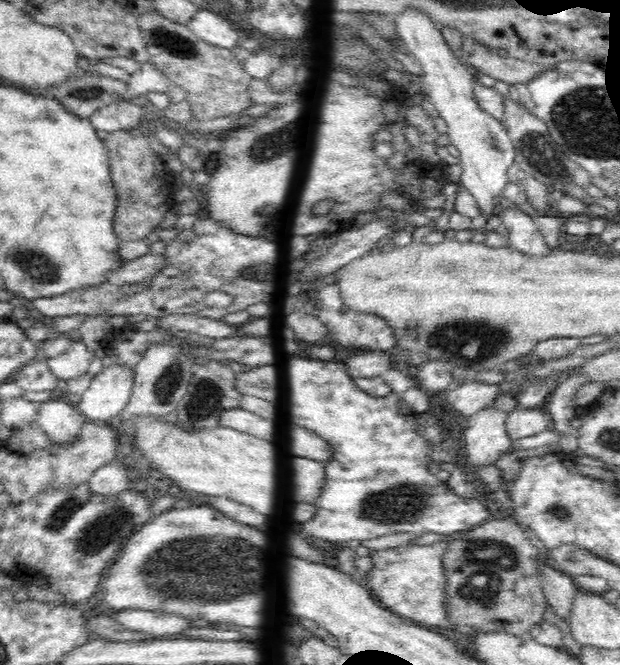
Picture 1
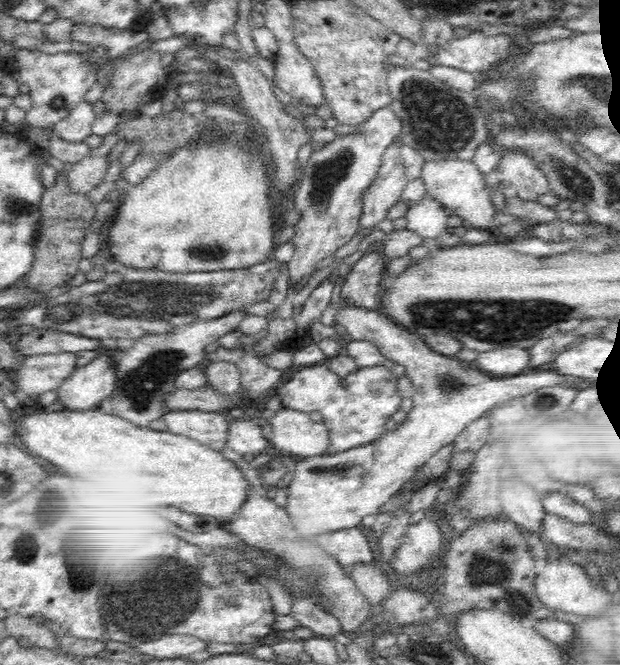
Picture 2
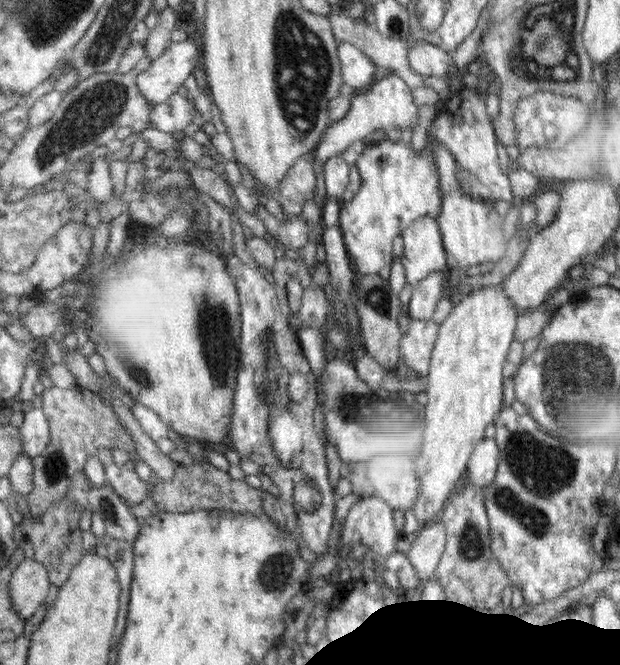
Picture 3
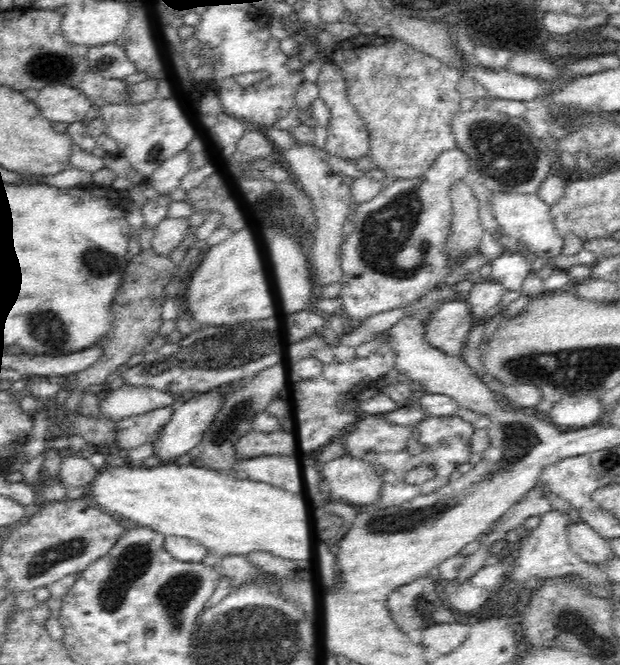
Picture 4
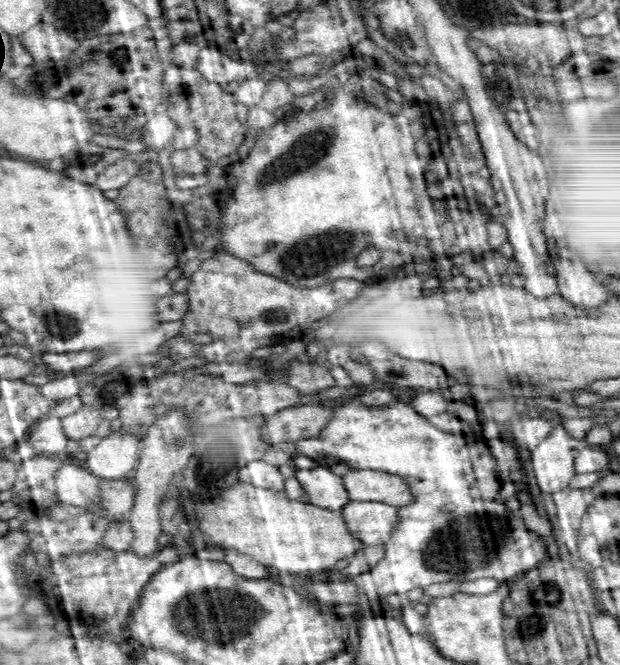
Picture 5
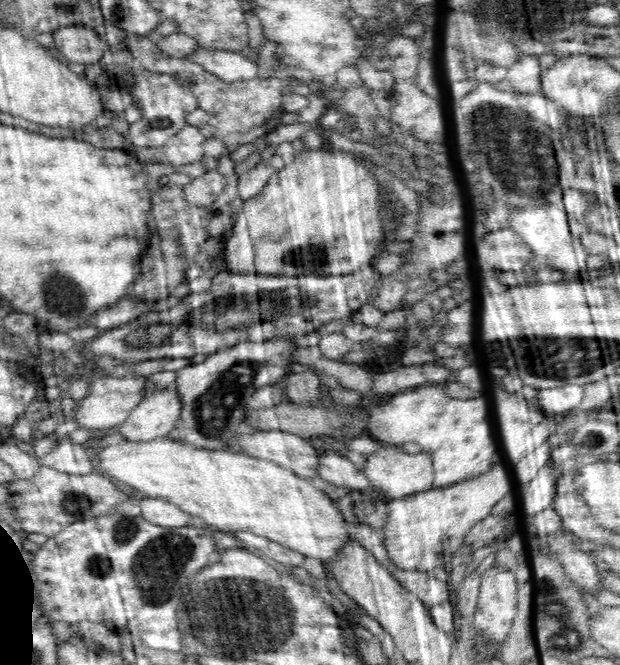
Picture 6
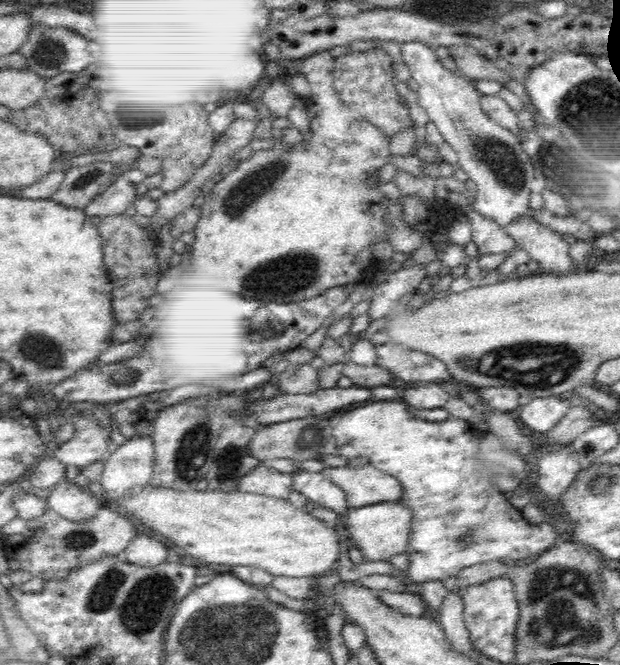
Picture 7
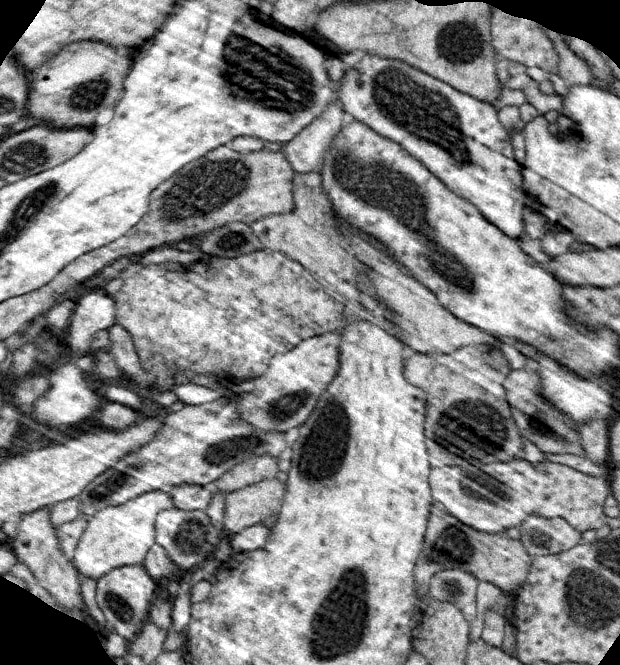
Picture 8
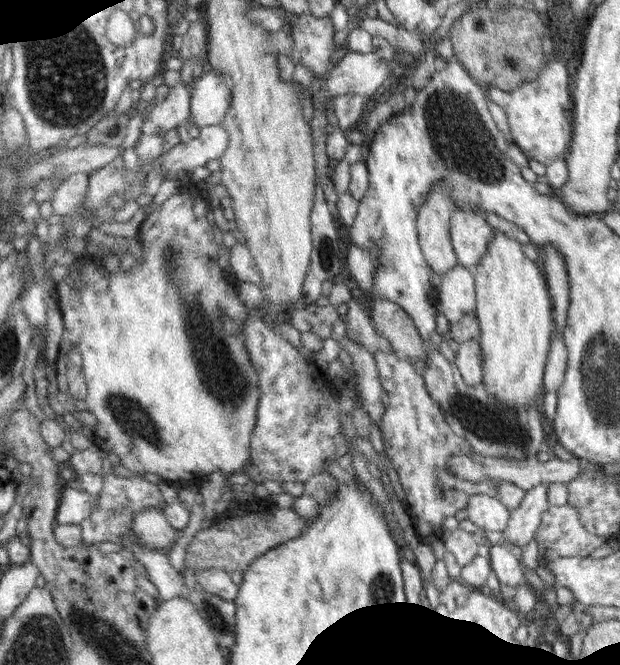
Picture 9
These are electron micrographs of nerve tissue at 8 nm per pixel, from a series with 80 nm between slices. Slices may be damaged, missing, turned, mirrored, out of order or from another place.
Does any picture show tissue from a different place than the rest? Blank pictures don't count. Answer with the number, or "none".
8

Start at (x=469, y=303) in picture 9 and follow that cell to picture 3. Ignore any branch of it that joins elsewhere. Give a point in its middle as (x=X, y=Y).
(x=421, y=306)

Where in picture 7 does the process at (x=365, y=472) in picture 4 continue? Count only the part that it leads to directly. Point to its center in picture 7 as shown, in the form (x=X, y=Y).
(x=368, y=485)

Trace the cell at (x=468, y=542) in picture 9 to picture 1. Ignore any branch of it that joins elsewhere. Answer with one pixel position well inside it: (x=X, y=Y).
(x=75, y=362)

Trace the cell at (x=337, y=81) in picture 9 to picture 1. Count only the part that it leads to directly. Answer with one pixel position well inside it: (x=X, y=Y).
(x=487, y=442)

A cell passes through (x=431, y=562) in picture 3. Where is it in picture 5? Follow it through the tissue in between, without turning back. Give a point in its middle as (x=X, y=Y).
(x=74, y=486)

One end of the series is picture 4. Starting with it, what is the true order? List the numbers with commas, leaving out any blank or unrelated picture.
4, 2, 6, 3, 7, 1, 5, 9

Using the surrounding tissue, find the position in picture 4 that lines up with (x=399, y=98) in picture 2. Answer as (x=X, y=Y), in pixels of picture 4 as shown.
(x=459, y=136)

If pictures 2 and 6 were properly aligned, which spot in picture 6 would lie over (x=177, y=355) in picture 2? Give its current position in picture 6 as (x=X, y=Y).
(x=254, y=367)

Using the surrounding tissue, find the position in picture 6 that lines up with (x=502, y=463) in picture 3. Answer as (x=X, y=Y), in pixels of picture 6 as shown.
(x=161, y=533)

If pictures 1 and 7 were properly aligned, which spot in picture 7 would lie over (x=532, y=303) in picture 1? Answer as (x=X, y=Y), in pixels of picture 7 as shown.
(x=582, y=328)

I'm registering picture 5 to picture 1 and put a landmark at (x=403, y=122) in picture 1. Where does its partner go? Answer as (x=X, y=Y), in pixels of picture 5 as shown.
(x=439, y=155)

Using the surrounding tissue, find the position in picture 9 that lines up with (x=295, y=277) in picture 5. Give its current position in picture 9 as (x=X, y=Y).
(x=255, y=396)

